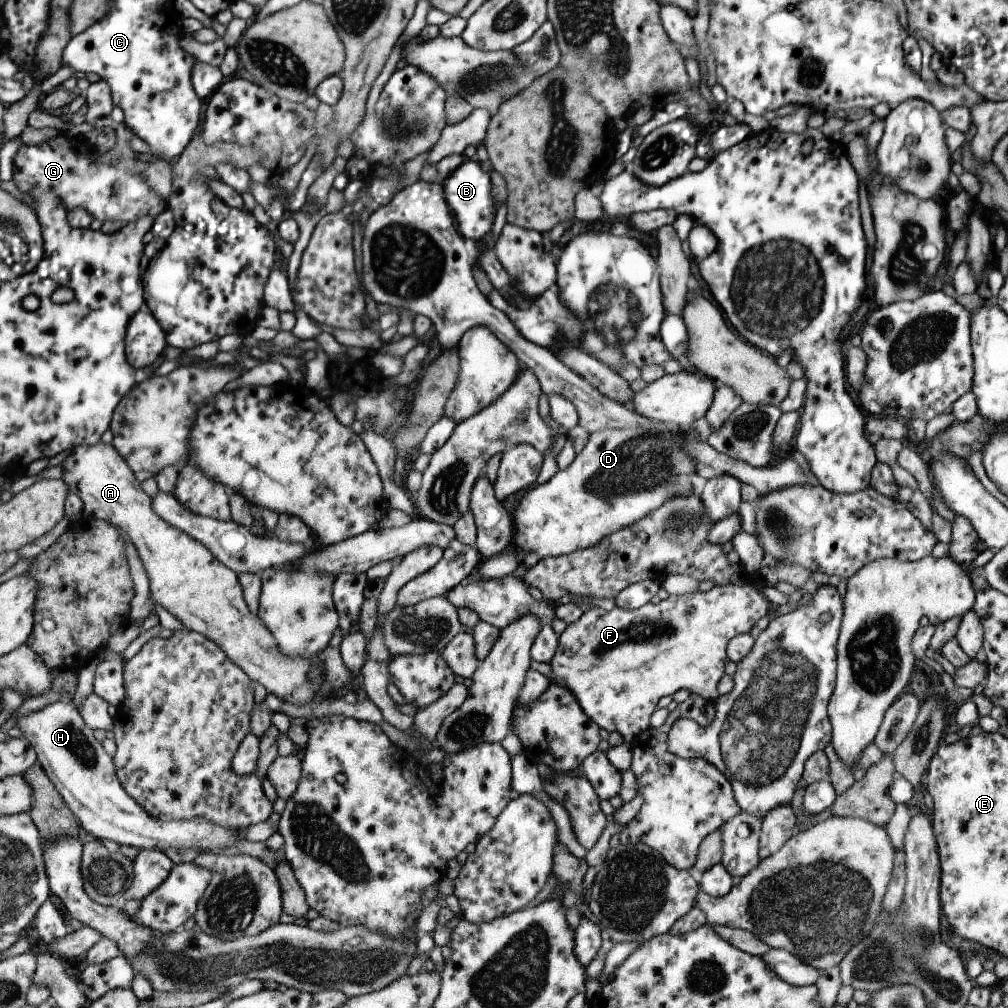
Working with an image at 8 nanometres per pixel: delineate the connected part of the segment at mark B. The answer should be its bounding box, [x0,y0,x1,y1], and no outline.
[442,159,496,243]

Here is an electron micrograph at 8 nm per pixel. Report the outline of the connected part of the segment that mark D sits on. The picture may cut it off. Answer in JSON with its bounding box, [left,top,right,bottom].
[468,422,694,559]

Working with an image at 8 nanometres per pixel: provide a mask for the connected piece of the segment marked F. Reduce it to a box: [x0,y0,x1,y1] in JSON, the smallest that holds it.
[550,575,771,744]

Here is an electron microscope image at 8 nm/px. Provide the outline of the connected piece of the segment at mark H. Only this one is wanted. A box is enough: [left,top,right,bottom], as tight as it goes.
[15,699,241,851]

